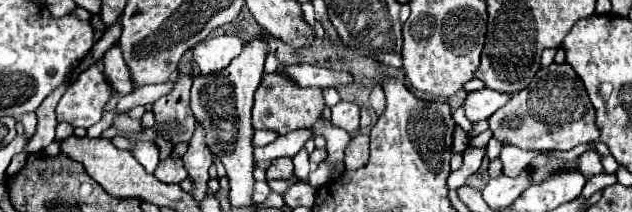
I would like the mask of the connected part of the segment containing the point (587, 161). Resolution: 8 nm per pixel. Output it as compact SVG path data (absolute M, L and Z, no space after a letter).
M590 144L590 146L592 146L590 150L586 150L584 154L580 154L580 170L584 172L584 176L586 176L586 178L590 178L590 176L594 176L594 174L604 172L604 170L602 170L600 156L598 156L598 154L596 154L596 150L594 150L594 144Z

